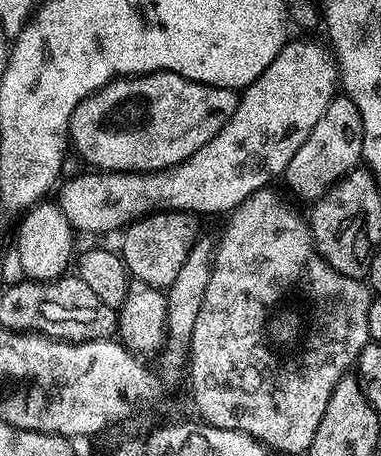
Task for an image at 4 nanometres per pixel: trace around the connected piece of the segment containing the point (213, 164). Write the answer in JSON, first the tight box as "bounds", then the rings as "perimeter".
{"bounds":[57,40,339,233],"perimeter":[[[288,40],[284,44],[283,50],[277,55],[277,59],[273,59],[273,63],[269,63],[269,67],[265,67],[265,71],[261,71],[261,75],[257,75],[257,79],[239,93],[239,106],[237,111],[233,111],[233,119],[229,119],[229,123],[225,123],[225,127],[221,127],[221,131],[217,131],[217,135],[213,135],[213,139],[209,143],[205,143],[205,147],[201,147],[201,151],[193,151],[193,155],[189,155],[189,159],[185,159],[180,165],[159,169],[156,173],[109,173],[105,171],[77,177],[73,181],[67,182],[63,190],[61,190],[62,187],[58,190],[58,193],[60,192],[59,198],[57,198],[59,210],[65,215],[65,219],[69,219],[72,229],[80,232],[83,230],[87,233],[111,233],[114,229],[119,231],[130,225],[132,221],[137,221],[140,217],[146,217],[147,214],[156,211],[182,211],[192,215],[200,215],[199,213],[230,214],[231,210],[237,208],[246,197],[253,195],[253,191],[268,188],[274,177],[282,178],[286,174],[289,159],[293,159],[293,155],[297,155],[297,147],[301,147],[301,143],[305,143],[309,131],[313,131],[313,127],[317,127],[317,119],[321,119],[321,115],[325,115],[325,107],[329,107],[331,100],[337,96],[339,66],[334,52],[324,42],[323,45],[319,41]]]}

